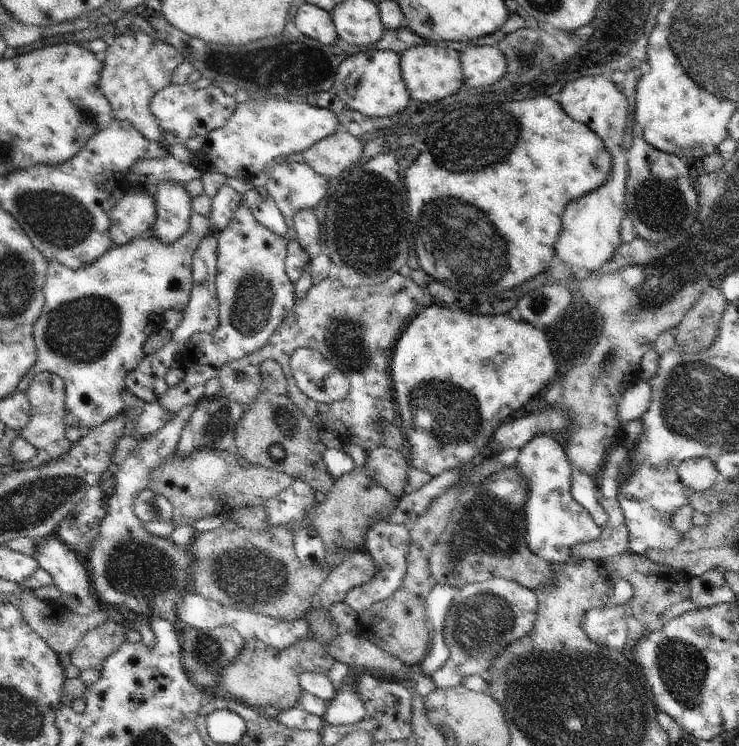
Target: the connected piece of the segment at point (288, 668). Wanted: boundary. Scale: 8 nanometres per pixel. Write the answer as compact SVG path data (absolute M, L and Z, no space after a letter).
M311 610L305 619L309 620L311 626L309 635L292 646L278 650L262 641L245 642L241 654L224 668L218 690L226 690L224 696L261 711L266 706L274 706L283 711L298 706L303 692L299 683L301 674L312 671L326 675L337 660L326 652L325 646L343 631L329 610Z

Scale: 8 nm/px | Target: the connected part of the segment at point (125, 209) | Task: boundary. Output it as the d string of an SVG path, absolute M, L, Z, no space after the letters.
M139 190L138 193L124 192L111 212L109 233L113 246L117 247L133 238L140 237L152 224L159 213L159 195Z

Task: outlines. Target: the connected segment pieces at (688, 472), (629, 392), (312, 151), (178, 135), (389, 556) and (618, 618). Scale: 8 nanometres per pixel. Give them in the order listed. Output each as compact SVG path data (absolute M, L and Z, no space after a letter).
M692 457L683 460L678 465L677 473L687 486L687 490L693 492L710 490L714 484L723 479L714 460L708 457Z
M638 378L626 388L618 406L618 419L624 424L641 418L648 410L652 398L652 385Z
M337 130L304 151L303 159L315 173L336 178L343 176L354 162L358 162L363 153L362 146L355 134Z
M189 84L168 85L158 91L152 99L150 110L156 116L162 127L163 134L160 142L164 146L183 145L193 136L206 136L214 129L222 128L228 119L234 114L239 105L235 96L228 95L222 91L217 84L200 90L194 90Z
M380 519L365 532L365 550L371 554L377 571L374 576L360 586L353 588L346 596L345 603L361 613L373 604L388 598L400 586L407 571L406 555L410 544L409 530L404 525L389 523Z
M604 607L592 609L583 616L583 627L586 634L597 645L624 652L626 650L626 618L630 609L621 607Z

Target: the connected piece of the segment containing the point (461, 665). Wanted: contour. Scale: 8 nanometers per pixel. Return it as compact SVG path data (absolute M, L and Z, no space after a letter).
M494 577L482 583L470 583L458 590L446 613L443 630L443 641L448 646L450 655L444 666L431 675L436 687L447 689L462 685L467 676L487 675L493 662L501 655L501 650L526 638L532 632L537 617L537 608L538 599L533 589L524 588L521 584L507 578Z

